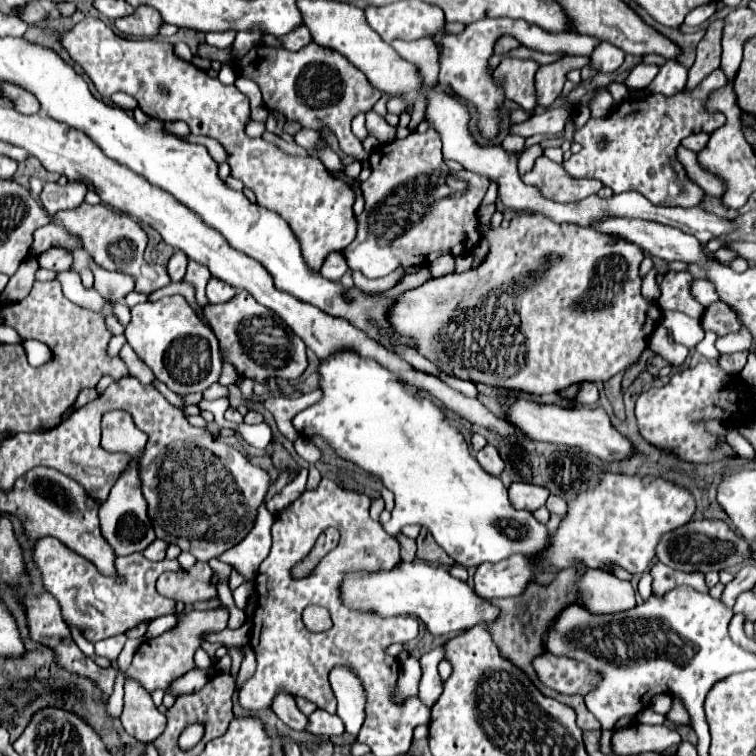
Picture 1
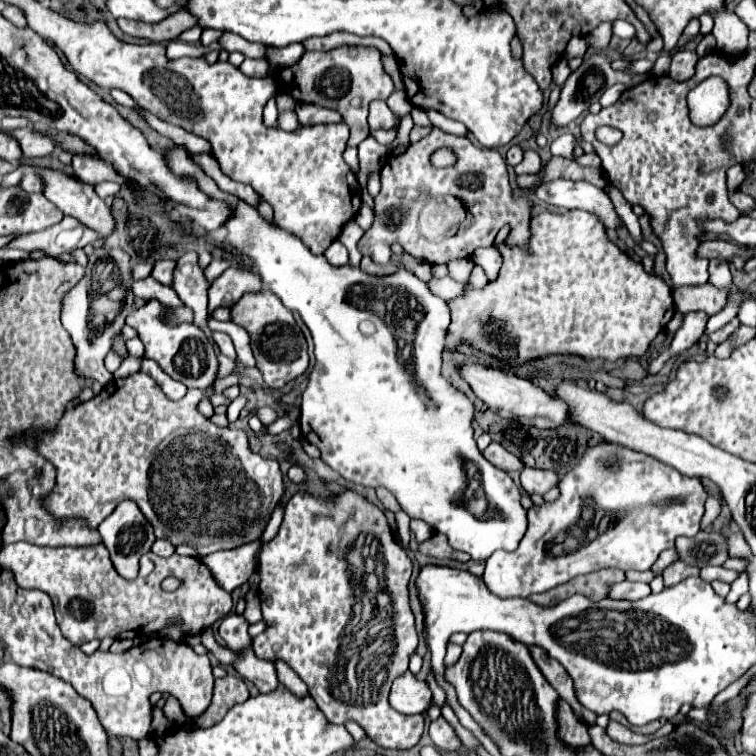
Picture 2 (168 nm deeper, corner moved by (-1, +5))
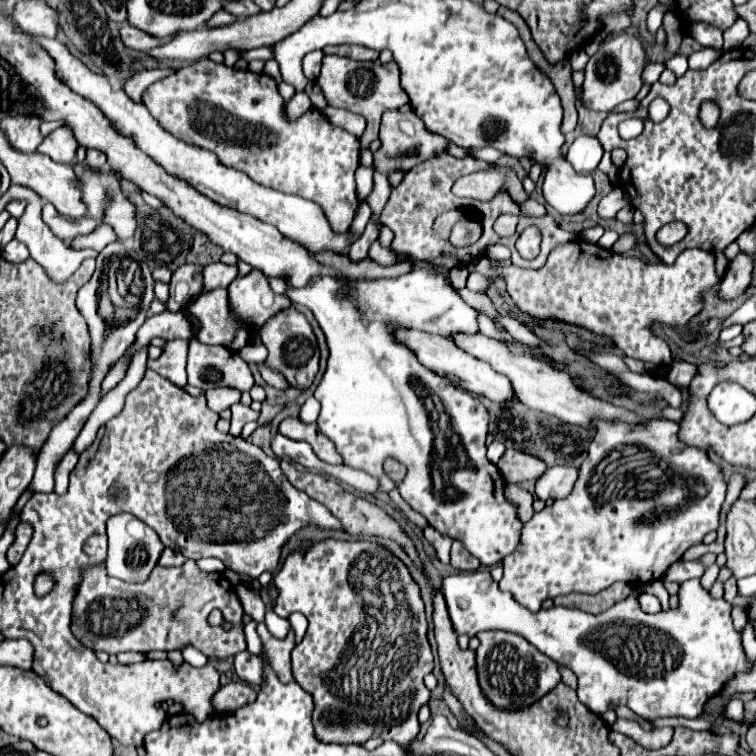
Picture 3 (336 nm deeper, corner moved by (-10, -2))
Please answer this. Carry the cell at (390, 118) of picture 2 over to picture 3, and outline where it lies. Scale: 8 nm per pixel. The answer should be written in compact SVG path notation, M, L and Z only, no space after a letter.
M386 111L380 123L380 141L382 141L382 147L374 153L374 167L380 167L386 175L390 175L396 169L400 171L412 169L416 163L422 163L424 159L444 151L448 143L444 137L428 131L412 111L410 113Z

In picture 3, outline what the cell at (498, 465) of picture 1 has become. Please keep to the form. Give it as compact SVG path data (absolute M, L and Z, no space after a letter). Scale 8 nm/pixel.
M506 449L506 453L500 457L496 465L508 483L538 479L546 469L546 465L540 459L516 449Z

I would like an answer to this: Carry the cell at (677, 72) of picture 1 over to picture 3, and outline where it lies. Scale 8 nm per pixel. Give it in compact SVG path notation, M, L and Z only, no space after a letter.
M700 49L688 57L688 67L690 67L690 71L706 69L710 63L714 63L718 59L718 55L720 53L714 49Z

